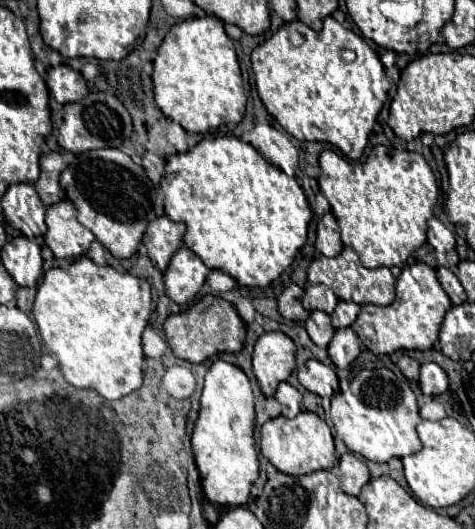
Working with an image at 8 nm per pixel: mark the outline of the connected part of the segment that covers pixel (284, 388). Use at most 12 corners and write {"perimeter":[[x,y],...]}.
{"perimeter":[[280,383],[274,397],[282,415],[302,411],[302,395],[290,383]]}

